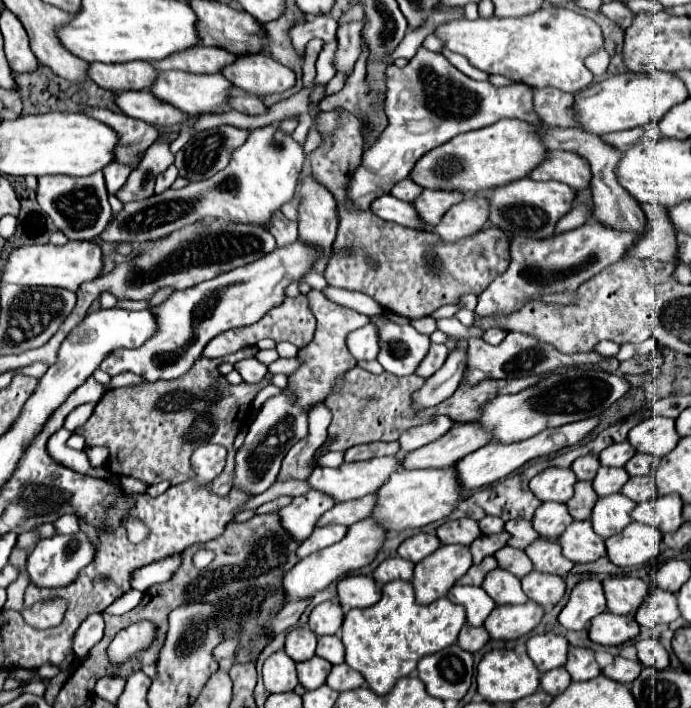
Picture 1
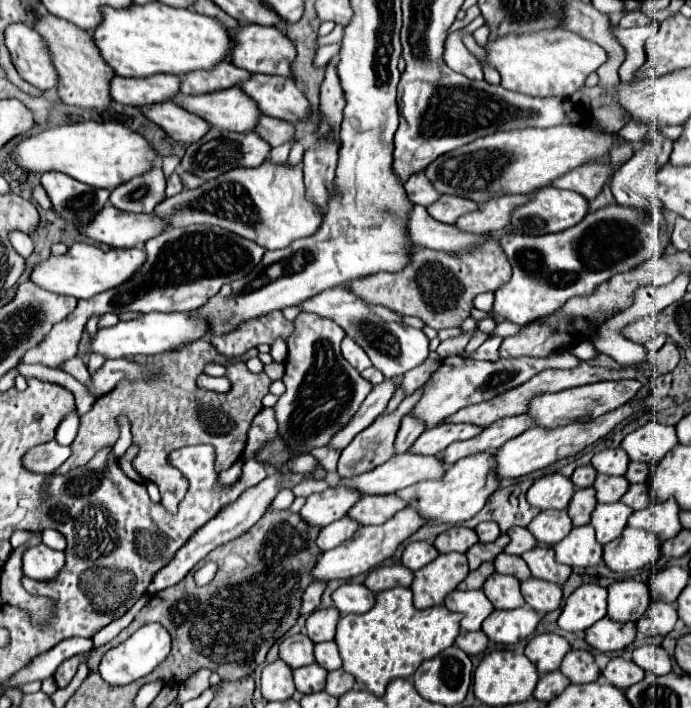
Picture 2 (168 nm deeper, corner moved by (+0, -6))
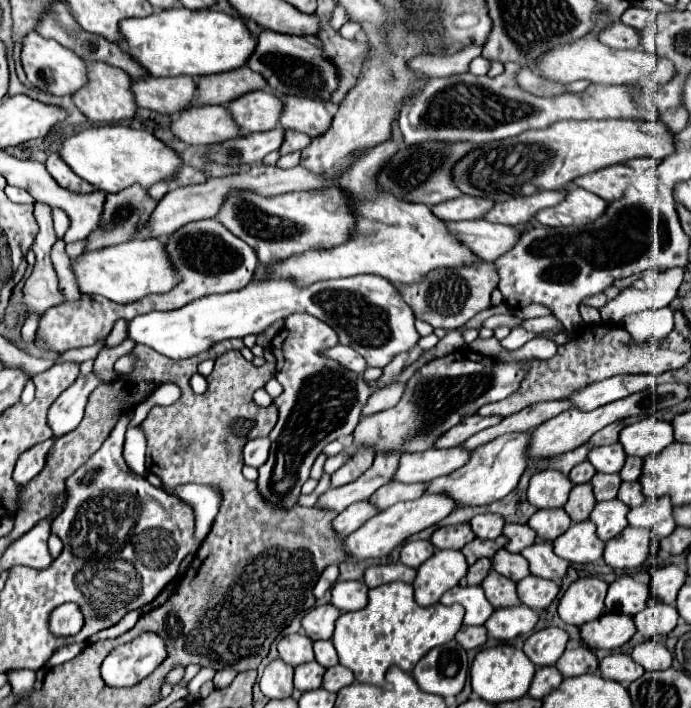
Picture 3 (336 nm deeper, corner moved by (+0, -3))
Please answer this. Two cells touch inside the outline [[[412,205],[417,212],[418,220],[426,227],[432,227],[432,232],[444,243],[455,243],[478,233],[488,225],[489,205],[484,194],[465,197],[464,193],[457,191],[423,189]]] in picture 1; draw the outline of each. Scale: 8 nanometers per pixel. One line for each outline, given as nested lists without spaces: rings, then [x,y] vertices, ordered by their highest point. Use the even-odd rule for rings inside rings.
[[[423,189],[412,205],[417,212],[418,220],[426,227],[433,228],[448,209],[463,201],[464,197],[464,193],[457,191]]]
[[[484,194],[464,197],[441,217],[432,232],[444,243],[455,243],[464,237],[478,233],[488,225],[489,205]]]

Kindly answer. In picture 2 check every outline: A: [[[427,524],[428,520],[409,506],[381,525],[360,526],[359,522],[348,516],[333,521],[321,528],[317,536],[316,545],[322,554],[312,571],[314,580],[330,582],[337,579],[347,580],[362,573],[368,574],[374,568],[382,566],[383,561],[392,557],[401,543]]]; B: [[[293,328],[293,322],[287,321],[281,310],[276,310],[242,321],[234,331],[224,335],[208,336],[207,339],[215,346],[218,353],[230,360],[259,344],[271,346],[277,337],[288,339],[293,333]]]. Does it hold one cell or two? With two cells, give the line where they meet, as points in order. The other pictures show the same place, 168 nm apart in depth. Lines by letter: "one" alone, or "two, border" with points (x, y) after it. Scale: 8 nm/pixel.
A: two, border (359, 525), (349, 538), (337, 546), (322, 552)
B: one

